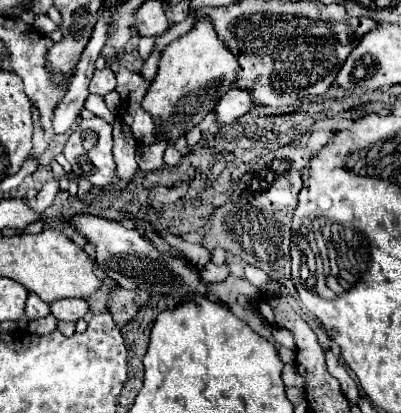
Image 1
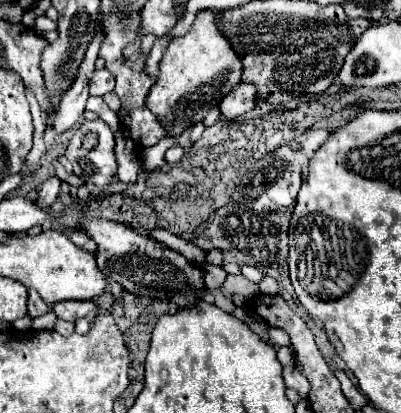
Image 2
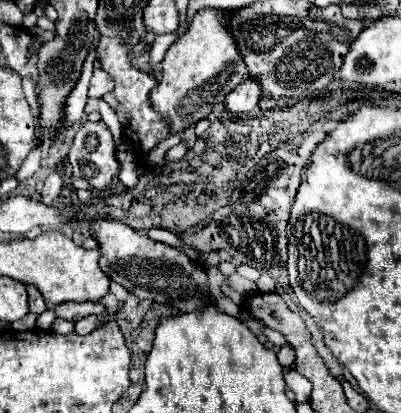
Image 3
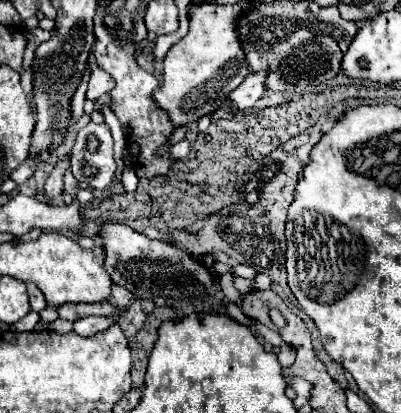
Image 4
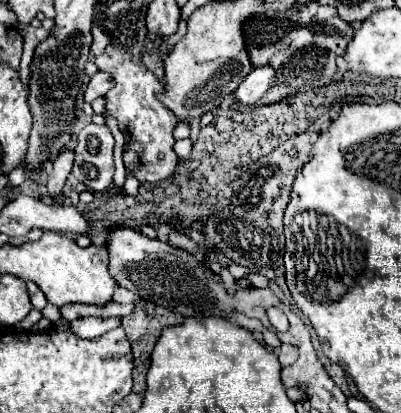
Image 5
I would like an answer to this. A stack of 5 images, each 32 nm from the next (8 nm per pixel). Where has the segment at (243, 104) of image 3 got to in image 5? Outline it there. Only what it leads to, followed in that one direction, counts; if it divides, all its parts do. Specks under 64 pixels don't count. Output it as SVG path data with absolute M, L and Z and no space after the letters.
M268 66L266 68L254 68L246 76L246 80L238 86L238 90L234 92L236 100L246 104L246 106L256 104L272 88L272 76L274 76L274 72Z

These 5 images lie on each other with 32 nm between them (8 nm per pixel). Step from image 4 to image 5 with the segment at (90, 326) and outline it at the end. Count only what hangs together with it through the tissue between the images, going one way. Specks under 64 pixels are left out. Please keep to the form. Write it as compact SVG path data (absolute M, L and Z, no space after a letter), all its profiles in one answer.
M80 318L70 322L70 330L86 340L94 340L104 332L110 332L112 328L120 326L120 318L108 318L108 320L98 320L98 318Z

